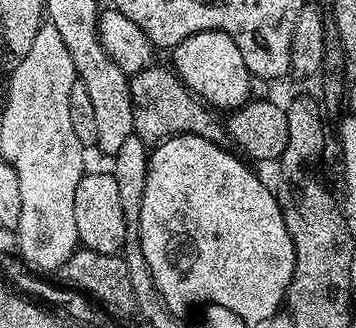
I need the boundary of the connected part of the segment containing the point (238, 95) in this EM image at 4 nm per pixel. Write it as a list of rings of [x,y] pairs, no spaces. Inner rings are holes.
[[[202,31],[182,39],[182,43],[172,46],[170,50],[171,68],[184,86],[196,94],[205,105],[213,110],[231,111],[247,103],[253,96],[254,78],[246,67],[246,59],[242,59],[242,51],[238,51],[238,43],[230,39],[222,31]]]

